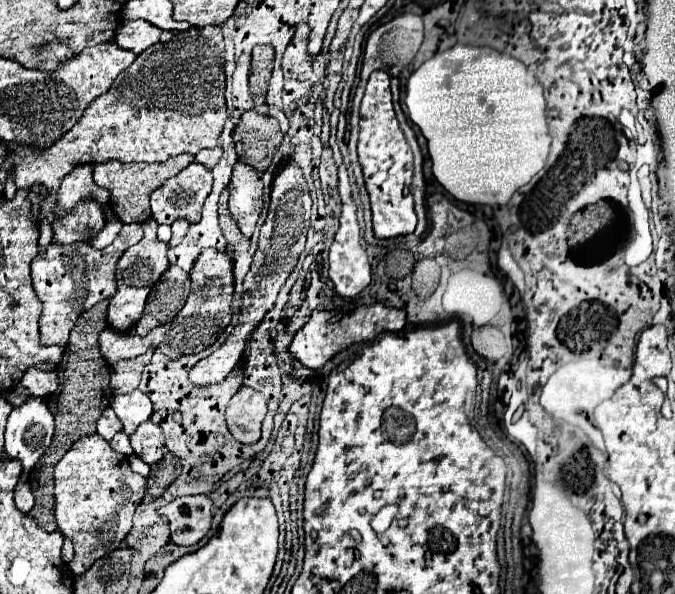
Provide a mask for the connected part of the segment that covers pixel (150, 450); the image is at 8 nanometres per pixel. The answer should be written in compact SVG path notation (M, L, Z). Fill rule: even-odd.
M154 422L140 424L138 430L130 436L130 444L146 464L156 464L164 454L164 434Z

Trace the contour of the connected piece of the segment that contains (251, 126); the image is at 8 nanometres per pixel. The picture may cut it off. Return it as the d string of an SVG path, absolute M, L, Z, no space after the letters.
M248 110L242 114L238 126L232 132L232 138L238 160L250 164L256 172L262 174L270 166L284 136L276 118Z

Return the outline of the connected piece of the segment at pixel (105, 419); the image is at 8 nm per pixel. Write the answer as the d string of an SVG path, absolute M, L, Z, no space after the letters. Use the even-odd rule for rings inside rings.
M108 406L108 408L104 408L102 416L98 418L96 428L98 428L96 432L98 432L104 440L112 440L112 436L114 436L116 432L120 432L120 430L122 430L122 422L118 420L116 412Z

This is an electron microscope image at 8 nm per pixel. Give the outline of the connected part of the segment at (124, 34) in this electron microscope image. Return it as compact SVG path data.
M146 20L122 22L116 32L116 44L136 54L142 54L146 48L150 48L150 44L156 44L160 40L160 34L162 30L154 24L148 24Z

